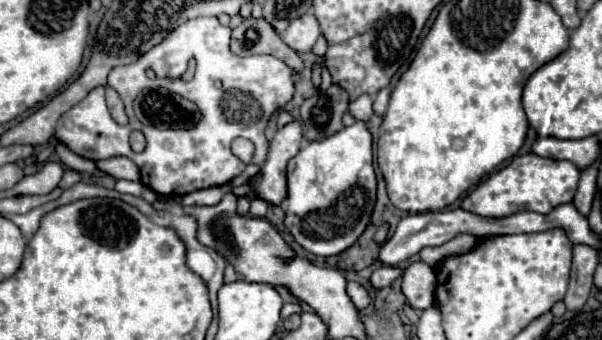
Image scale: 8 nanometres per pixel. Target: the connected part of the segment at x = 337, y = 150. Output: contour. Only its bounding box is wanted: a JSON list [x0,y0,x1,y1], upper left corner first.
[285,121,377,257]

